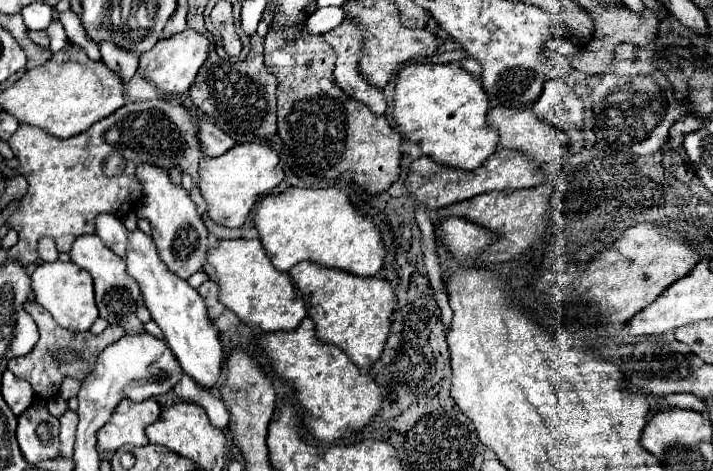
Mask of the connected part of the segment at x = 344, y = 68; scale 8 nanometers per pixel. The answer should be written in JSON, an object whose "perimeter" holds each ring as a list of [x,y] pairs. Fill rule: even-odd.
{"perimeter":[[[345,19],[343,23],[339,23],[335,29],[327,31],[323,35],[327,39],[327,43],[335,49],[337,53],[337,65],[335,65],[335,71],[333,71],[333,77],[335,77],[335,83],[353,99],[365,103],[373,113],[381,115],[385,113],[385,107],[387,107],[387,101],[385,101],[385,95],[381,89],[373,87],[359,71],[359,59],[361,59],[361,49],[363,49],[363,43],[365,43],[365,33],[363,33],[363,25],[355,19]]]}

